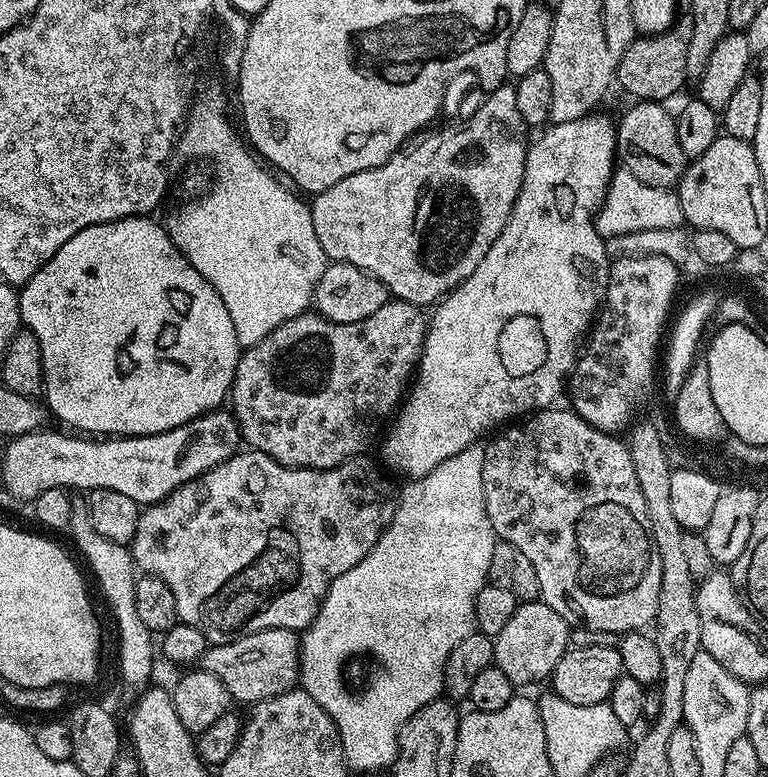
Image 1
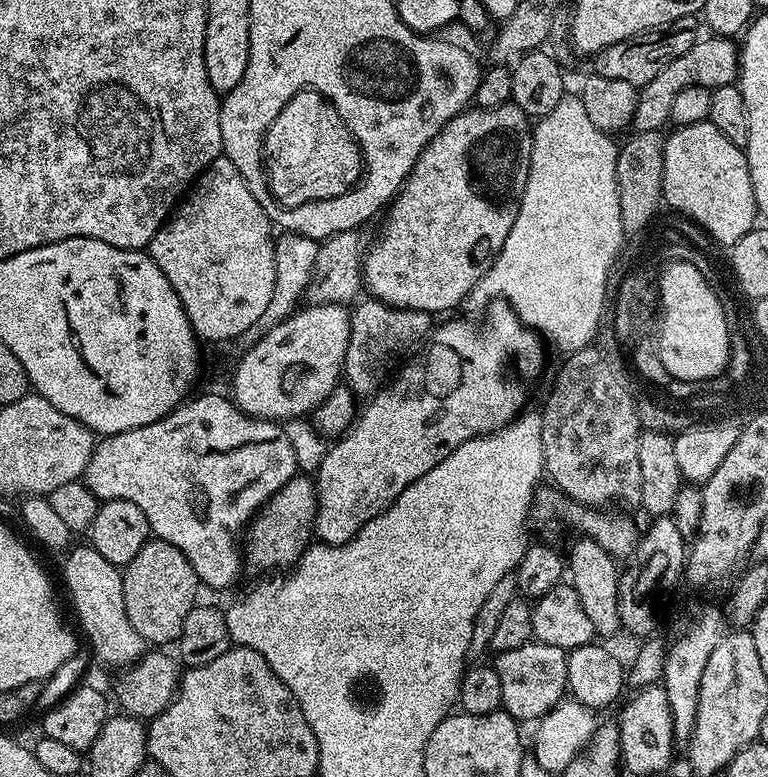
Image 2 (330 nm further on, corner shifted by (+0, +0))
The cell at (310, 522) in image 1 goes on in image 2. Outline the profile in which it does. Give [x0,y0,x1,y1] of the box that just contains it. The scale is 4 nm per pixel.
[242,475,316,574]

